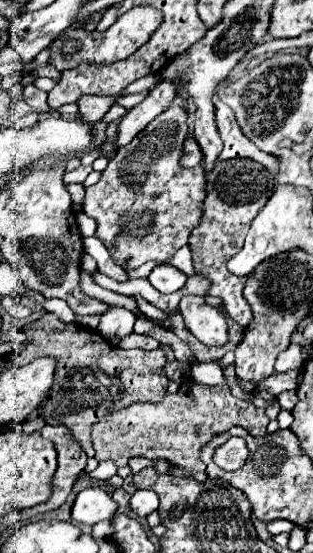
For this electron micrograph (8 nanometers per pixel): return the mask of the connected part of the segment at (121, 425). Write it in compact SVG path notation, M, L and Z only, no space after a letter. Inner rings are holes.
M188 380L176 394L166 394L156 404L134 404L96 422L92 426L92 446L96 460L112 460L116 466L126 466L130 458L144 456L164 458L190 472L204 472L206 465L200 460L200 452L214 434L242 426L252 436L264 436L268 422L262 408L256 408L250 400L234 398L228 386L202 386Z

